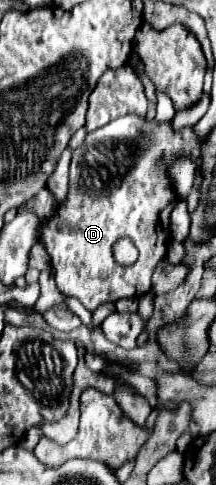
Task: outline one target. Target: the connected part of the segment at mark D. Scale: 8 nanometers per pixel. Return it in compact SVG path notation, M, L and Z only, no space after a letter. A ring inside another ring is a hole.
M122 116L118 120L112 120L110 124L90 132L84 144L74 150L70 164L68 200L64 202L64 206L58 206L54 216L40 226L40 242L44 244L50 256L58 288L68 296L76 296L86 310L94 312L98 304L116 302L118 298L140 298L150 290L154 266L166 254L164 240L168 240L168 230L164 228L164 222L168 224L166 218L170 216L178 200L172 188L172 180L168 180L168 174L156 172L154 166L158 158L166 158L170 166L172 160L182 154L192 156L198 164L200 142L196 140L192 128L174 132L170 124L156 126L148 124L144 118L138 116ZM124 236L128 236L140 252L138 260L130 266L118 264L114 260L114 244Z

